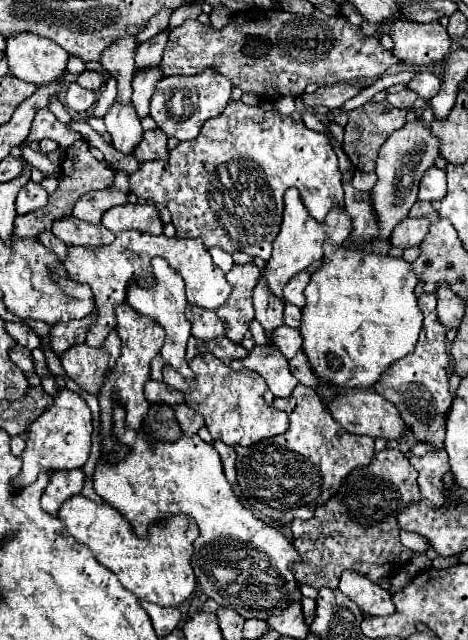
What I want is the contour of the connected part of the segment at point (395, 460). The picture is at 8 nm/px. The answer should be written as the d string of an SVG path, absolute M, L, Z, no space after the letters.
M395 448L377 452L369 466L347 474L341 490L319 506L311 520L291 522L291 544L305 558L299 564L291 564L297 582L317 590L323 586L337 588L343 570L355 570L371 582L379 582L405 568L413 552L399 542L397 514L415 500L419 500L417 470L409 464L409 458Z

